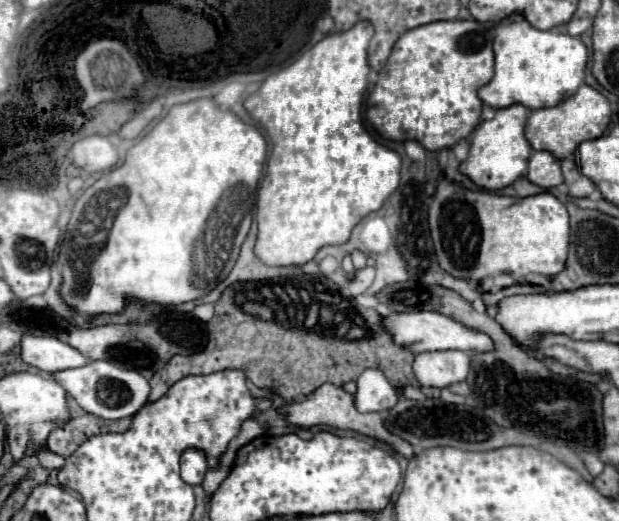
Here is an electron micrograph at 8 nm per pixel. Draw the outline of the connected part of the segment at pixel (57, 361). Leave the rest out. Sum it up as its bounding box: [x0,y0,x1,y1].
[20,335,88,373]

